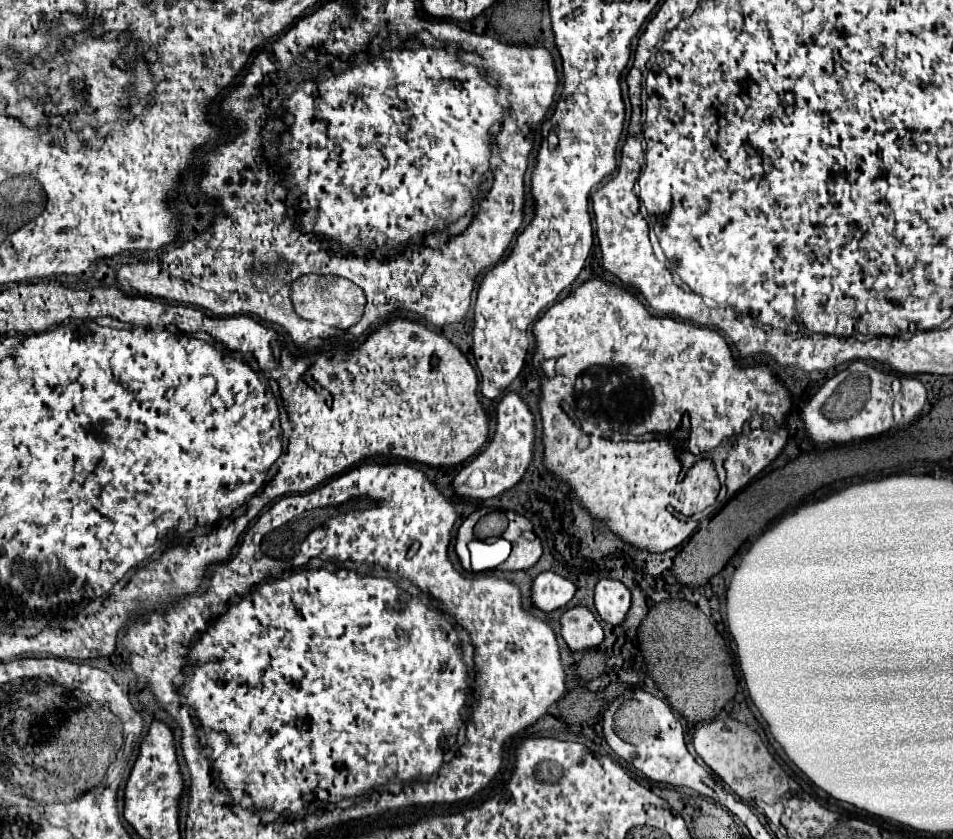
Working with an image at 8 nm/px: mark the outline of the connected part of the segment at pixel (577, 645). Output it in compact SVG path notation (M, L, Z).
M584 606L566 610L560 616L560 634L572 652L594 648L604 640L604 632L592 612Z

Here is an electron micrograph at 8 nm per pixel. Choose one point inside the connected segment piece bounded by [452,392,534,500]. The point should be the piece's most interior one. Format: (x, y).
(502, 463)

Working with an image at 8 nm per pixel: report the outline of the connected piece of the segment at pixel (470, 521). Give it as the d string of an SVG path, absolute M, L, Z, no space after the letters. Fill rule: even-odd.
M468 516L468 518L460 524L460 528L458 528L458 532L456 532L456 554L458 554L460 564L462 564L462 568L464 568L466 572L470 572L470 560L468 560L468 548L466 548L466 546L468 546L470 540L474 540L474 534L472 534L474 524L476 524L476 516Z

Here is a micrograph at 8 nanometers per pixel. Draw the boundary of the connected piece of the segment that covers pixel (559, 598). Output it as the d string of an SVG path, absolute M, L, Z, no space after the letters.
M542 572L540 576L536 576L532 584L530 600L538 610L552 612L566 606L572 600L574 592L576 592L576 586L570 580L554 572Z

